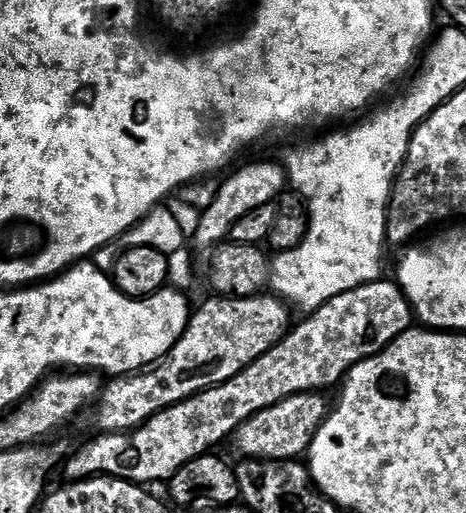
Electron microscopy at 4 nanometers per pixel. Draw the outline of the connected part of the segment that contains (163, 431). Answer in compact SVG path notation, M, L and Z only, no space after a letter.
M382 278L371 284L364 284L347 294L339 294L331 298L317 311L308 313L301 325L294 327L267 354L263 354L251 366L247 366L235 378L214 388L205 388L191 398L178 404L172 404L167 410L152 416L146 424L134 428L132 432L110 432L98 435L94 444L85 444L74 451L63 465L65 480L76 482L91 480L94 476L112 476L115 480L132 480L142 486L153 486L156 480L168 482L173 475L187 462L206 455L216 444L232 437L243 422L250 420L255 414L283 402L300 392L321 392L334 384L340 385L349 371L359 362L379 354L395 338L402 336L406 330L414 327L415 317L409 299L401 293L401 287L392 279Z

